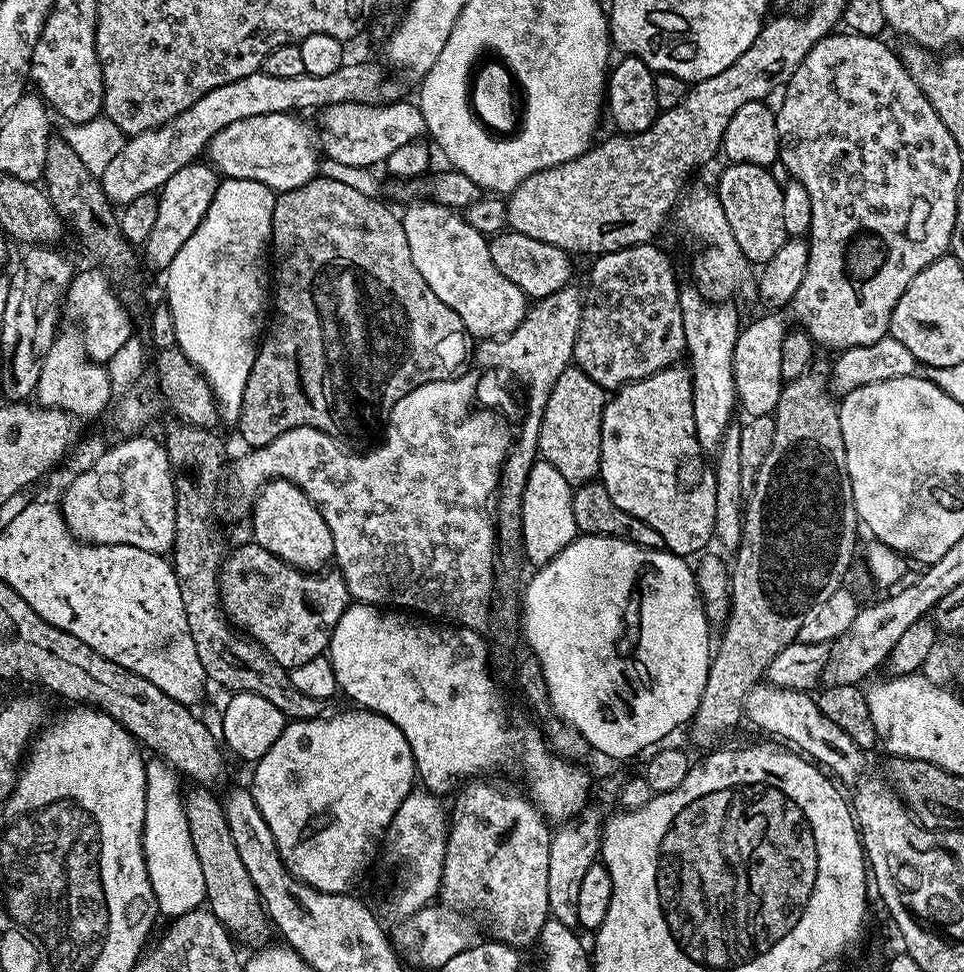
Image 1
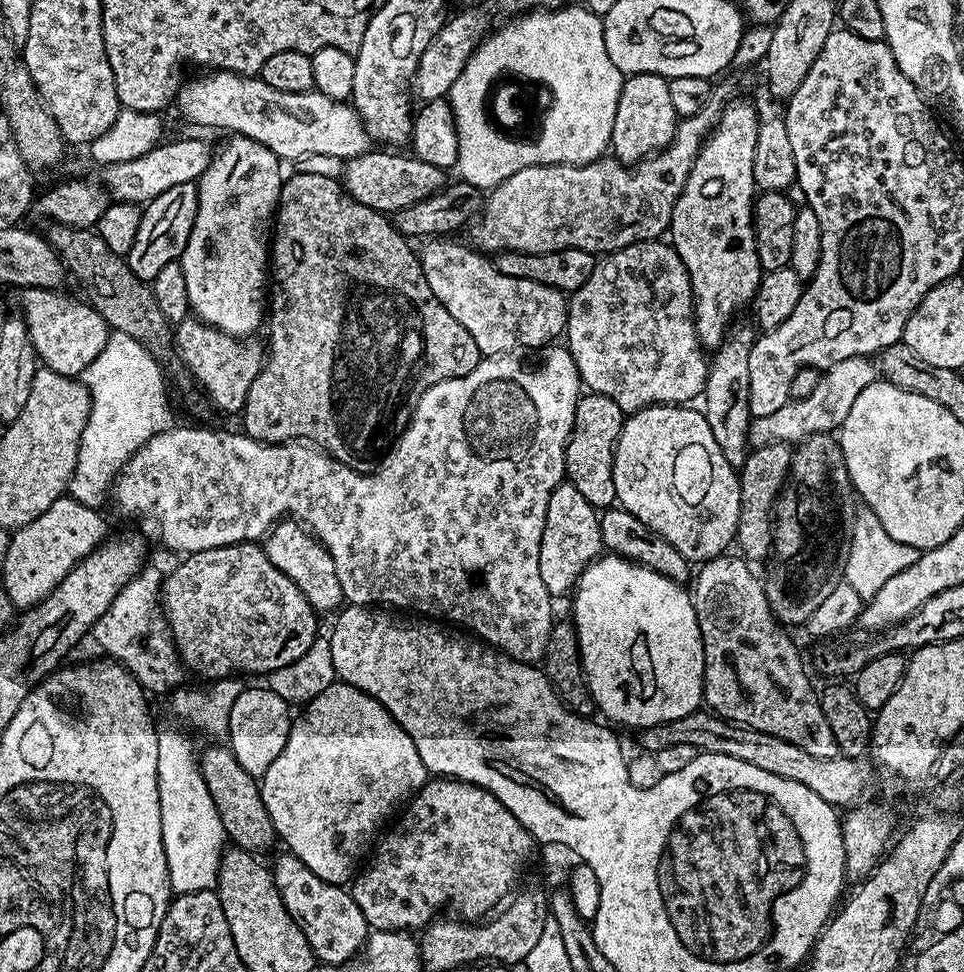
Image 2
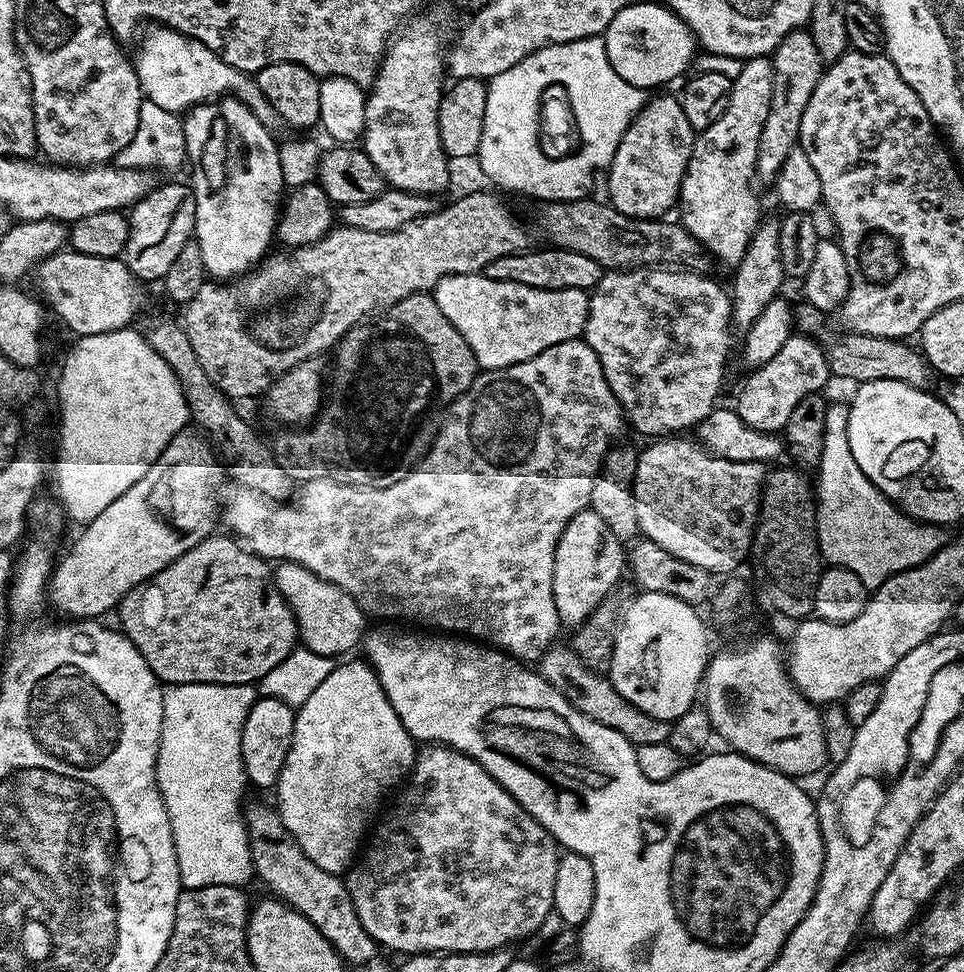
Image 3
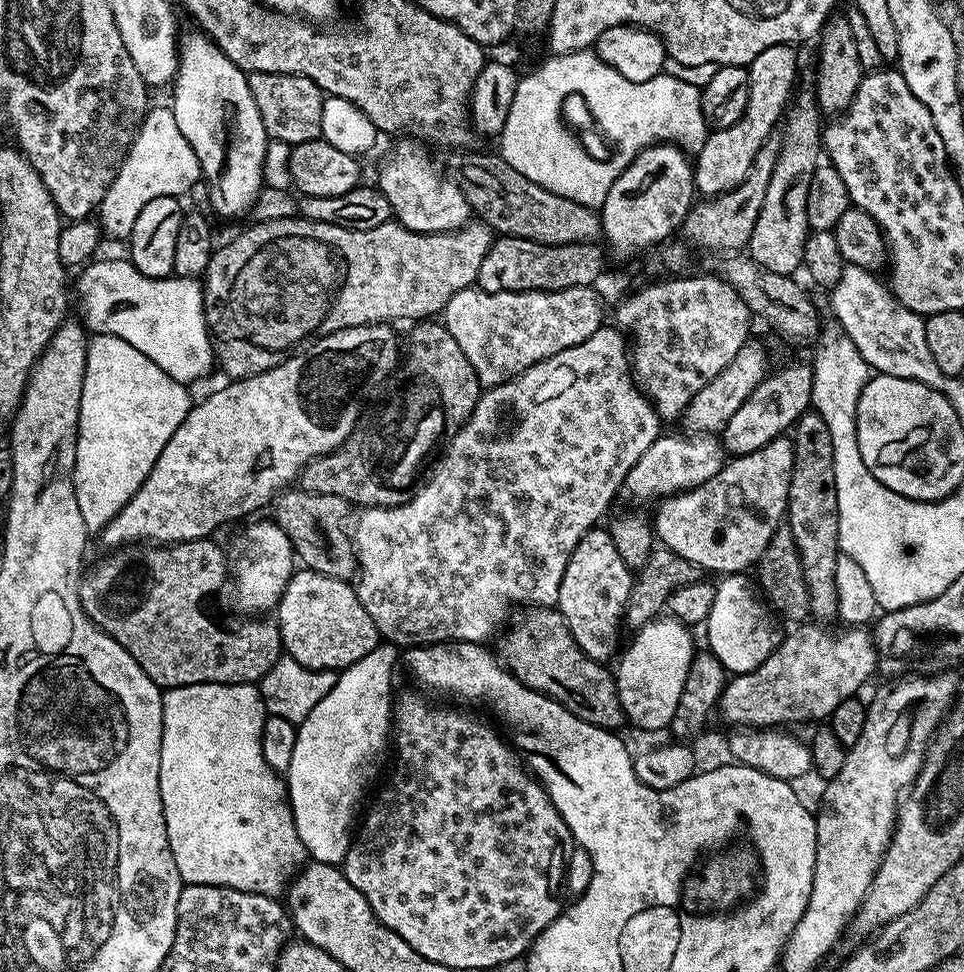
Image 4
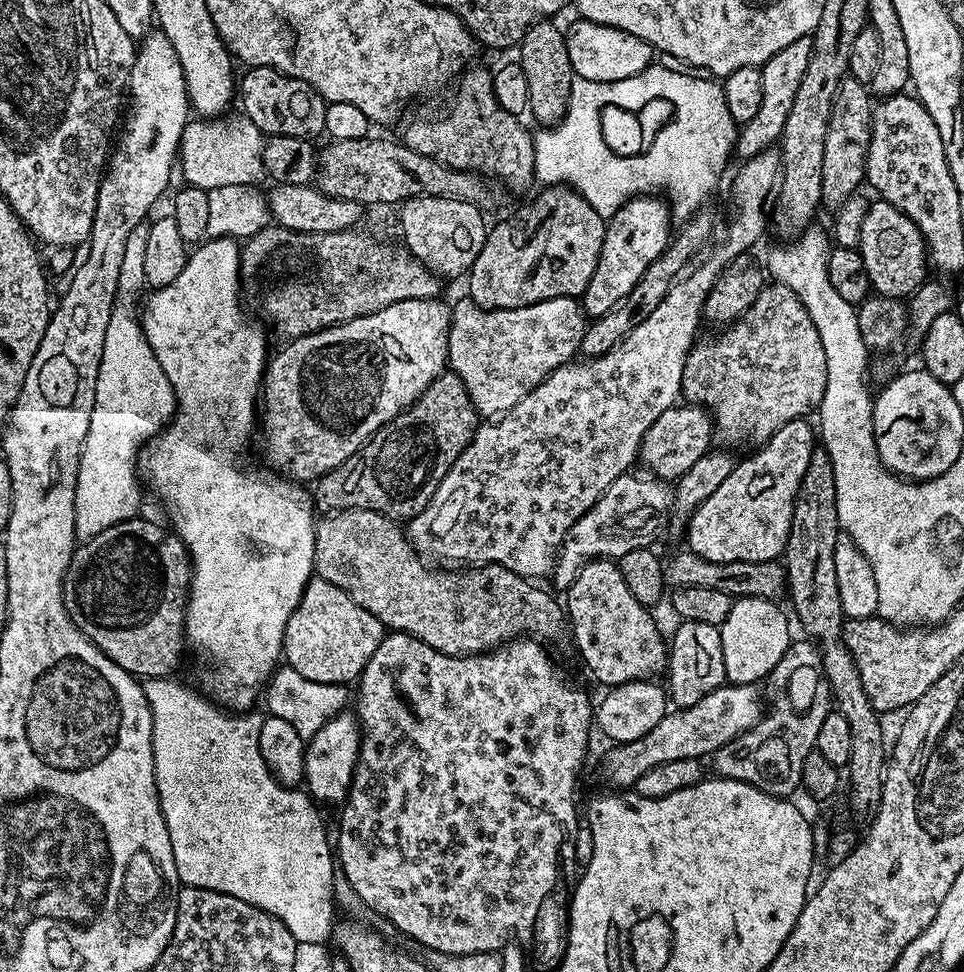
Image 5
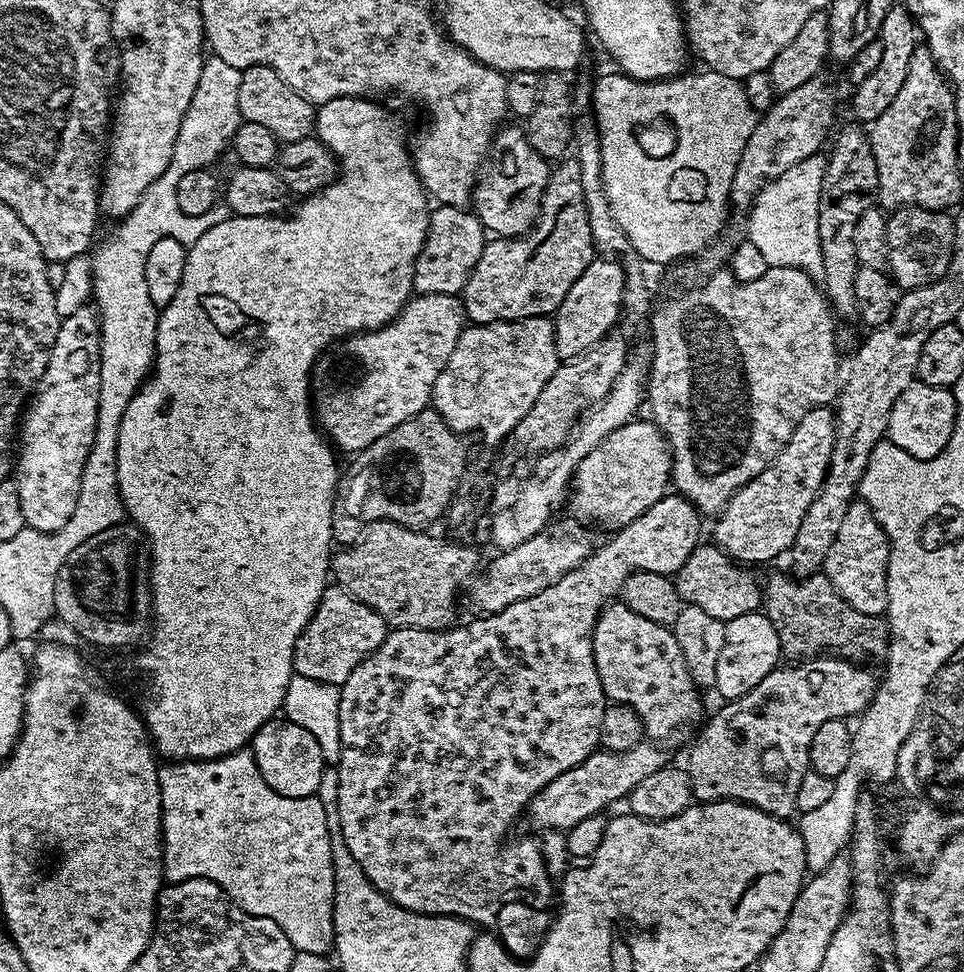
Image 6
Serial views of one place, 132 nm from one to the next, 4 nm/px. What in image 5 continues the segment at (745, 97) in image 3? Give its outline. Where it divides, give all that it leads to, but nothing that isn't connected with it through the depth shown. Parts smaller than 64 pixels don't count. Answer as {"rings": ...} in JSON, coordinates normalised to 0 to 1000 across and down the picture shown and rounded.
{"rings":[[[842,37],[828,39],[828,43],[820,43],[815,51],[807,51],[803,60],[799,60],[788,70],[790,84],[790,105],[786,117],[778,124],[770,128],[763,138],[762,159],[769,166],[784,160],[787,156],[798,155],[813,139],[815,121],[820,121],[820,109],[824,109],[824,101],[828,98],[828,88],[836,76],[836,70],[840,68],[840,56],[842,55]]]}

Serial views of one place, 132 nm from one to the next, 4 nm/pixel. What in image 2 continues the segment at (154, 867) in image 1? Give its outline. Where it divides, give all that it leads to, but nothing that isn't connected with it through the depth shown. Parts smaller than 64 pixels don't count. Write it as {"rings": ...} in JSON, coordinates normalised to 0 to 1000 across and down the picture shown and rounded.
{"rings":[[[170,751],[164,759],[164,825],[168,831],[168,866],[174,884],[174,902],[179,919],[209,918],[220,914],[224,907],[228,885],[234,876],[232,851],[230,842],[226,842],[222,821],[218,821],[218,813],[214,811],[214,805],[207,795],[204,771],[199,771],[198,763],[187,753]]]}

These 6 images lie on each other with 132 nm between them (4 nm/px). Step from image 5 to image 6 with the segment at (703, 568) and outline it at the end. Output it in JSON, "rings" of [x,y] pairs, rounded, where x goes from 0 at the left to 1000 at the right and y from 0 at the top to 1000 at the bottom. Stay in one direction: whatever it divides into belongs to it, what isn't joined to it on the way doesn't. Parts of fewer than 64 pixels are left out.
{"rings":[[[801,586],[790,601],[790,617],[795,622],[795,633],[805,648],[809,662],[809,674],[814,680],[830,681],[835,677],[845,677],[862,673],[881,681],[896,681],[899,675],[916,676],[921,670],[923,651],[921,643],[912,634],[894,632],[894,628],[886,628],[882,619],[878,619],[865,607],[861,595],[854,591],[838,593],[827,599],[817,591]]]}

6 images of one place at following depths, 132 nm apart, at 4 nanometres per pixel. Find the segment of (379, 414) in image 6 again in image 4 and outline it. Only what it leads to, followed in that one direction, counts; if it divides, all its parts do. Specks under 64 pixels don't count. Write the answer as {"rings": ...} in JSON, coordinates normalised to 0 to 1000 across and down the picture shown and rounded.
{"rings":[[[399,331],[397,333],[377,333],[359,340],[351,340],[346,344],[335,346],[332,350],[323,351],[314,360],[308,361],[288,377],[284,377],[272,385],[256,387],[254,391],[241,391],[237,393],[233,399],[218,404],[213,412],[204,410],[200,415],[199,421],[193,426],[189,438],[185,438],[185,442],[180,442],[176,455],[172,455],[168,467],[164,467],[164,475],[160,475],[160,484],[156,484],[151,496],[147,496],[147,500],[139,508],[139,512],[135,512],[135,516],[131,516],[131,521],[127,521],[124,528],[108,542],[107,547],[103,548],[102,556],[105,556],[110,562],[109,565],[112,566],[119,566],[126,562],[141,562],[146,558],[173,562],[175,560],[188,560],[194,556],[211,556],[219,552],[223,543],[228,543],[231,539],[239,538],[240,535],[250,534],[249,536],[252,536],[257,533],[252,533],[252,531],[257,531],[260,527],[268,526],[269,523],[277,524],[283,513],[302,499],[299,497],[302,494],[304,497],[310,491],[313,483],[324,472],[328,469],[336,469],[339,465],[344,465],[351,459],[355,459],[355,455],[359,455],[362,447],[369,441],[370,436],[379,427],[378,409],[380,405],[377,401],[390,398],[406,383],[408,386],[412,380],[413,371],[416,369],[417,358],[416,355],[411,355],[411,346],[407,343],[407,337],[406,332]]]}

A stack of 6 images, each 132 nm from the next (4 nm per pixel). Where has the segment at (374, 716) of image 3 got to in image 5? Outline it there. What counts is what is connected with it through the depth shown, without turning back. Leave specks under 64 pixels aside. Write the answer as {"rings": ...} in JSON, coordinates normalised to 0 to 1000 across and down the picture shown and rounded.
{"rings":[[[358,730],[349,737],[330,755],[326,755],[317,765],[315,776],[315,807],[317,814],[325,823],[352,828],[361,822],[361,814],[365,811],[365,799],[369,797],[369,787],[373,780],[373,746],[364,731]]]}

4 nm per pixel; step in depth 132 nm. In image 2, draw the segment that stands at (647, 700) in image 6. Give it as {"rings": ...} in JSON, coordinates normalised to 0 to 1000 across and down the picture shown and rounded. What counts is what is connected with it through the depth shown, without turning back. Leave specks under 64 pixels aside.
{"rings":[[[588,496],[579,499],[571,508],[566,525],[566,541],[562,545],[562,562],[558,570],[558,586],[562,590],[562,603],[574,615],[588,614],[596,606],[602,593],[628,567],[622,548],[622,532],[600,504]]]}

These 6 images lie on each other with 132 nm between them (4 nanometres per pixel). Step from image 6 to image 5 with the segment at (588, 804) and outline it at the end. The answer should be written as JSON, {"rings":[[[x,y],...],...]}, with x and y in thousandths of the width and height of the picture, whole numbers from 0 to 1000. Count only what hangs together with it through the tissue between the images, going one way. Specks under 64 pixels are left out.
{"rings":[[[782,704],[752,706],[732,714],[728,722],[720,722],[715,728],[701,728],[689,734],[687,743],[666,759],[632,769],[627,778],[627,798],[639,813],[655,812],[678,788],[687,784],[703,784],[703,780],[734,780],[742,776],[753,763],[766,759],[778,751],[790,736],[790,712]]]}

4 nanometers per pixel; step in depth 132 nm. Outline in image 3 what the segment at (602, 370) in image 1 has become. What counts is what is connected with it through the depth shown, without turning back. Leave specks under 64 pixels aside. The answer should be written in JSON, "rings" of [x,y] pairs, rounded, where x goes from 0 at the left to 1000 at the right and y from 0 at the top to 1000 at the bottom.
{"rings":[[[672,274],[628,279],[610,306],[610,326],[604,343],[606,353],[616,360],[616,364],[620,364],[629,393],[647,424],[648,433],[658,443],[665,444],[668,449],[676,449],[672,451],[692,451],[698,447],[709,445],[709,440],[721,441],[722,437],[730,433],[739,425],[740,420],[744,419],[743,406],[746,405],[747,394],[751,391],[751,373],[755,370],[755,337],[760,336],[760,312],[752,297],[751,301],[741,289],[733,288],[722,280],[700,280],[697,276],[700,275]]]}

